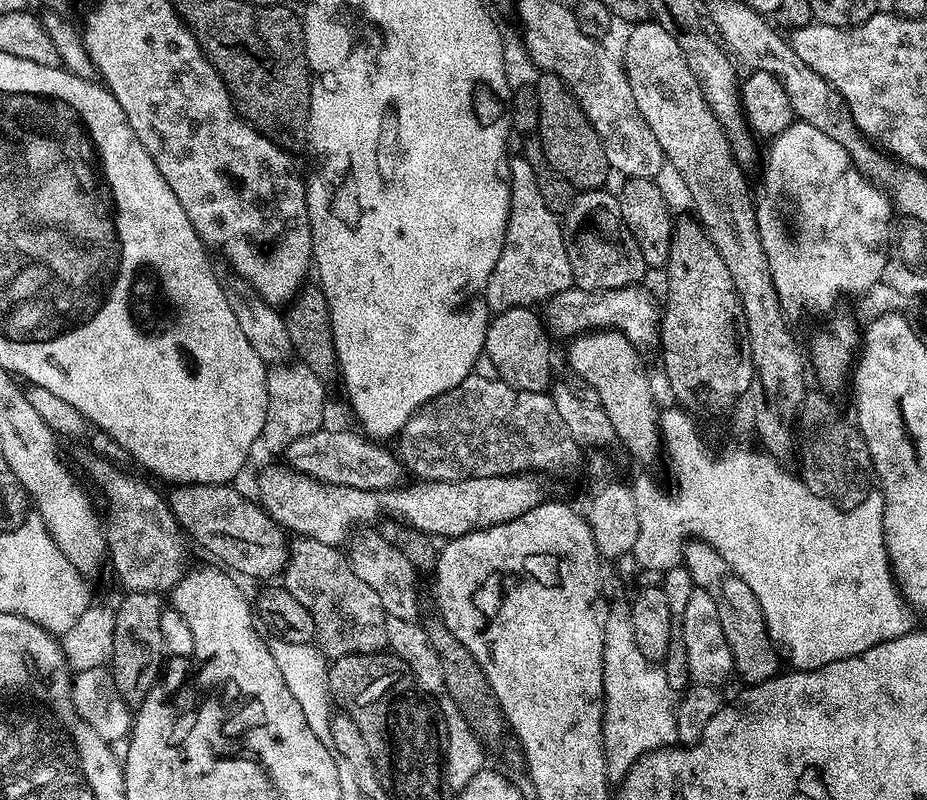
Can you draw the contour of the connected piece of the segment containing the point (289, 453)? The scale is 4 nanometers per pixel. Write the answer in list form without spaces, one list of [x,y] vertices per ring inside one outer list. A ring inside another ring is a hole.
[[[321,430],[308,434],[306,437],[290,442],[288,448],[282,453],[283,459],[288,459],[285,460],[287,467],[323,484],[354,486],[354,490],[375,492],[397,487],[405,479],[403,476],[406,476],[406,469],[400,463],[399,455],[395,451],[387,452],[384,449],[387,447],[373,442],[359,431],[356,432]]]

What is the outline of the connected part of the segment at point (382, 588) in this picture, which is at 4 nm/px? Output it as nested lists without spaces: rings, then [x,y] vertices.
[[[364,530],[351,537],[346,555],[352,572],[362,582],[366,582],[374,594],[378,594],[388,616],[410,621],[417,619],[416,615],[420,612],[420,592],[416,589],[418,573],[414,566],[410,566],[410,562],[406,562],[406,557],[402,550],[398,550],[398,546],[390,543],[379,531]]]

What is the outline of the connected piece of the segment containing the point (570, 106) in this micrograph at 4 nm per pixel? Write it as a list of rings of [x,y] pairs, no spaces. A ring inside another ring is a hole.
[[[552,72],[537,77],[534,87],[540,111],[540,145],[545,158],[554,170],[558,170],[558,174],[562,174],[562,178],[566,178],[566,182],[572,184],[573,189],[604,188],[610,177],[604,143],[580,108],[576,96],[566,86],[566,82],[562,82],[562,78]]]

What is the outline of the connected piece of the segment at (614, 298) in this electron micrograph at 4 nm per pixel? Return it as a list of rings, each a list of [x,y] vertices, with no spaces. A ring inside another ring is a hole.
[[[575,286],[567,288],[566,290],[562,290],[556,296],[551,297],[547,301],[546,307],[548,307],[548,316],[546,315],[546,324],[549,329],[553,333],[557,332],[560,336],[566,336],[565,338],[572,338],[576,335],[585,332],[591,332],[593,329],[612,329],[614,331],[620,332],[622,335],[626,337],[639,350],[645,350],[645,348],[656,348],[660,342],[660,321],[658,319],[658,304],[651,300],[650,297],[647,296],[646,293],[643,292],[643,287],[633,286],[631,288],[615,288],[614,290],[602,290],[601,292],[591,292],[590,290],[582,290],[581,288],[577,288]]]

